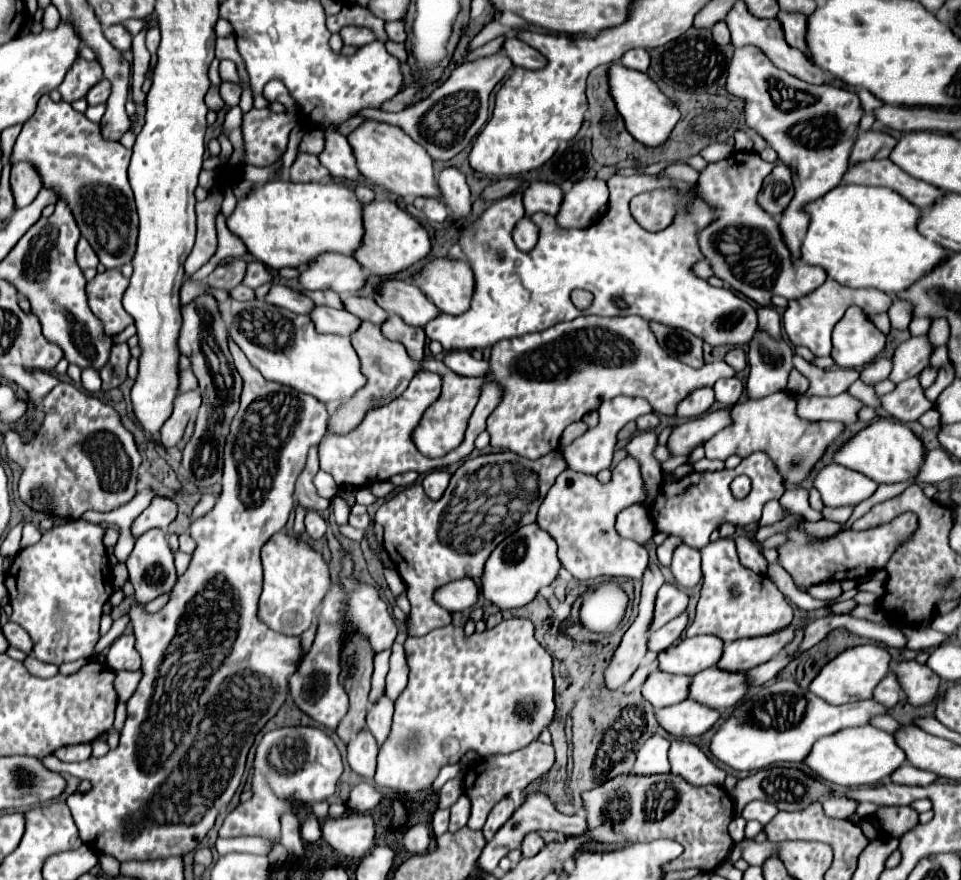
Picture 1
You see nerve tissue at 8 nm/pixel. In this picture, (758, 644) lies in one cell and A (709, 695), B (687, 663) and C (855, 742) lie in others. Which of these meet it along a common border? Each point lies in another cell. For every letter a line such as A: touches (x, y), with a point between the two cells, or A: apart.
A: touches (727, 671)
B: touches (719, 654)
C: apart

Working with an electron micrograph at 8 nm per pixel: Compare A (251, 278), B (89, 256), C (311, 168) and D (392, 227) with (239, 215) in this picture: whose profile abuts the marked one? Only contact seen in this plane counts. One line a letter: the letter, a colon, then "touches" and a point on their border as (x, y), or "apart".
A: touches (263, 264)
B: apart
C: touches (306, 181)
D: touches (362, 230)

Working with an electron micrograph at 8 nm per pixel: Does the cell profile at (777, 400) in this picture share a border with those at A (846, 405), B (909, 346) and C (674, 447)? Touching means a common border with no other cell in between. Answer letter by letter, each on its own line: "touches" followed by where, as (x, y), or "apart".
A: touches (812, 421)
B: apart
C: touches (720, 429)

